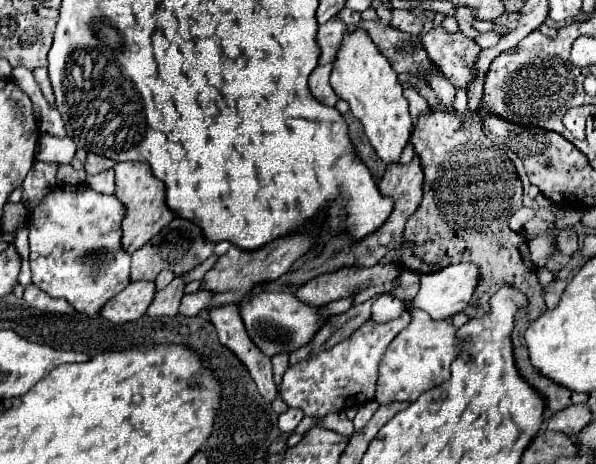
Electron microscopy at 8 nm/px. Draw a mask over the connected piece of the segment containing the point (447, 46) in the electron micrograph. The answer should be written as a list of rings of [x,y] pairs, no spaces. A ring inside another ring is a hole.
[[[441,26],[421,34],[421,42],[431,62],[451,80],[455,88],[467,88],[473,78],[473,62],[481,50],[471,38],[455,32],[449,34]]]

